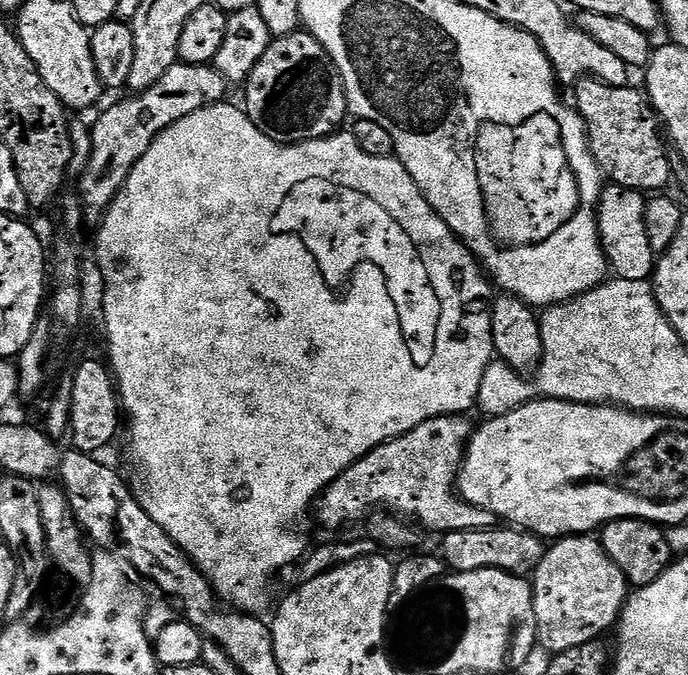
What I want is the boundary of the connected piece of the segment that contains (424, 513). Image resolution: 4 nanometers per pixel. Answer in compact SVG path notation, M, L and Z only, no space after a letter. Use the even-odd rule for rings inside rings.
M464 414L430 418L430 422L422 422L422 426L401 431L399 436L370 450L370 454L363 456L356 464L350 465L341 476L334 478L334 482L330 482L330 486L320 493L314 505L314 516L316 512L317 522L324 528L344 528L348 520L358 519L363 512L371 513L376 510L371 508L381 504L384 507L381 509L399 514L415 522L421 529L429 528L437 534L497 527L498 517L491 510L475 508L473 504L463 500L458 491L460 465L464 463L464 453L468 450L468 441L471 440L474 431L474 424L471 424L468 419L469 417Z

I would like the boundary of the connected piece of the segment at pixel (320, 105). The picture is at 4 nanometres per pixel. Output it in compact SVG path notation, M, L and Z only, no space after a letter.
M307 30L275 37L266 54L262 54L258 66L254 66L243 92L243 103L254 126L258 126L258 130L262 130L266 138L279 144L305 144L308 140L321 140L324 136L333 135L343 125L340 123L343 122L344 116L349 115L348 99L340 73L333 66L332 59L326 54L324 47Z

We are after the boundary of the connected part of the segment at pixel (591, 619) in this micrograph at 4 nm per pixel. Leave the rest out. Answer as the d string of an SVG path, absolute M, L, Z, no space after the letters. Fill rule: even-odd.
M569 534L557 539L553 548L549 547L534 575L531 577L532 601L536 615L538 644L548 654L574 650L574 646L582 646L591 640L601 639L604 631L611 629L620 618L624 602L630 595L628 579L614 566L614 562L606 554L599 539L592 534Z

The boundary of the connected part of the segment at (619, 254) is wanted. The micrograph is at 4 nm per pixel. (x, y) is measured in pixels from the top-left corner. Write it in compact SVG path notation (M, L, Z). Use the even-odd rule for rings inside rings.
M609 183L600 193L596 225L609 269L621 280L648 280L656 267L658 256L650 246L650 238L646 238L645 193Z

